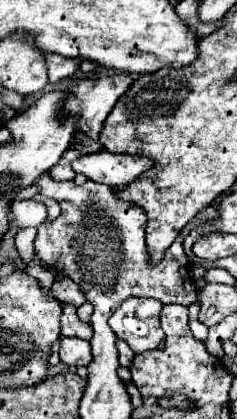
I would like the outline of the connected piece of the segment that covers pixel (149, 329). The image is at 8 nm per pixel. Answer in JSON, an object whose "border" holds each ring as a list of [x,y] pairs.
{"border":[[[130,296],[110,316],[110,328],[118,338],[130,344],[134,352],[146,352],[158,348],[164,342],[160,328],[162,302],[154,298]]]}

